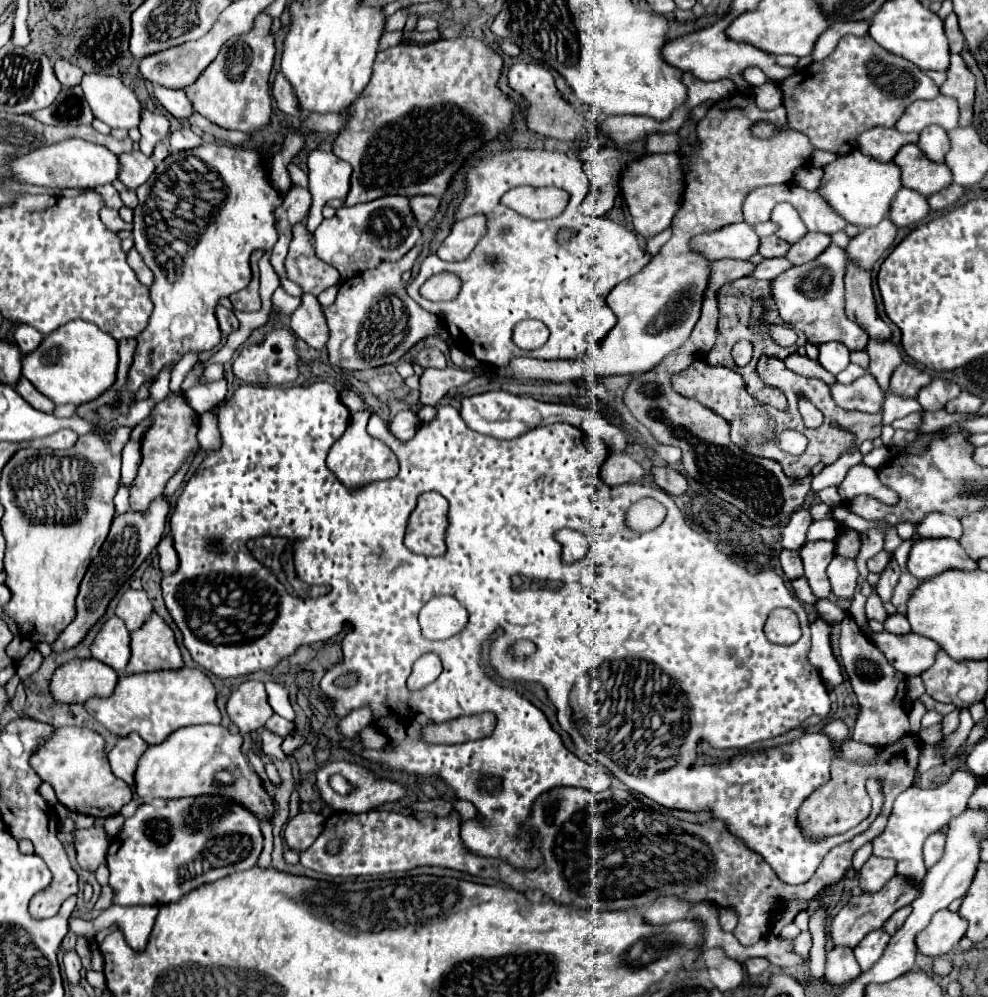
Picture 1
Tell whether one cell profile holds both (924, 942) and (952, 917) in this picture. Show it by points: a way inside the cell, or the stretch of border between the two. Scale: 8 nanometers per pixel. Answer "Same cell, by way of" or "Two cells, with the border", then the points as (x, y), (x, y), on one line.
Same cell, by way of (941, 930)

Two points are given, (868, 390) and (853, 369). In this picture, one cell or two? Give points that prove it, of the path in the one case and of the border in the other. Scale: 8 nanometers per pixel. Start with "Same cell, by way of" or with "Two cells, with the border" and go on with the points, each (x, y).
Two cells, with the border (837, 381), (842, 384), (849, 384), (854, 382), (854, 380), (861, 378), (867, 371)

